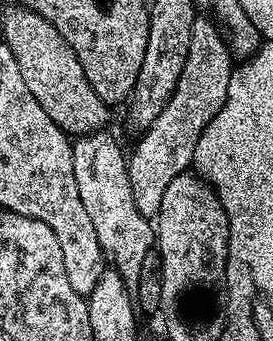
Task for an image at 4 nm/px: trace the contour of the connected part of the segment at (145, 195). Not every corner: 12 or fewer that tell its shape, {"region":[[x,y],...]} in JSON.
{"region":[[195,18],[178,87],[127,166],[152,220],[223,109],[235,56]]}

